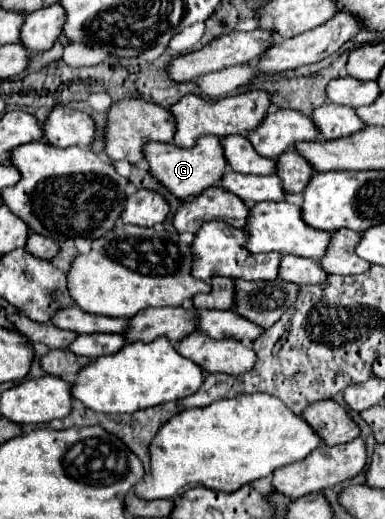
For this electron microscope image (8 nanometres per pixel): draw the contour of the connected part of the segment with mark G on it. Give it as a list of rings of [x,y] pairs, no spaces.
[[[203,136],[197,142],[197,148],[177,148],[175,144],[161,144],[161,142],[149,142],[145,146],[145,158],[149,162],[151,174],[165,184],[177,198],[189,200],[193,196],[199,196],[205,188],[211,188],[221,182],[221,176],[225,174],[225,154],[221,152],[221,138],[217,136]]]

